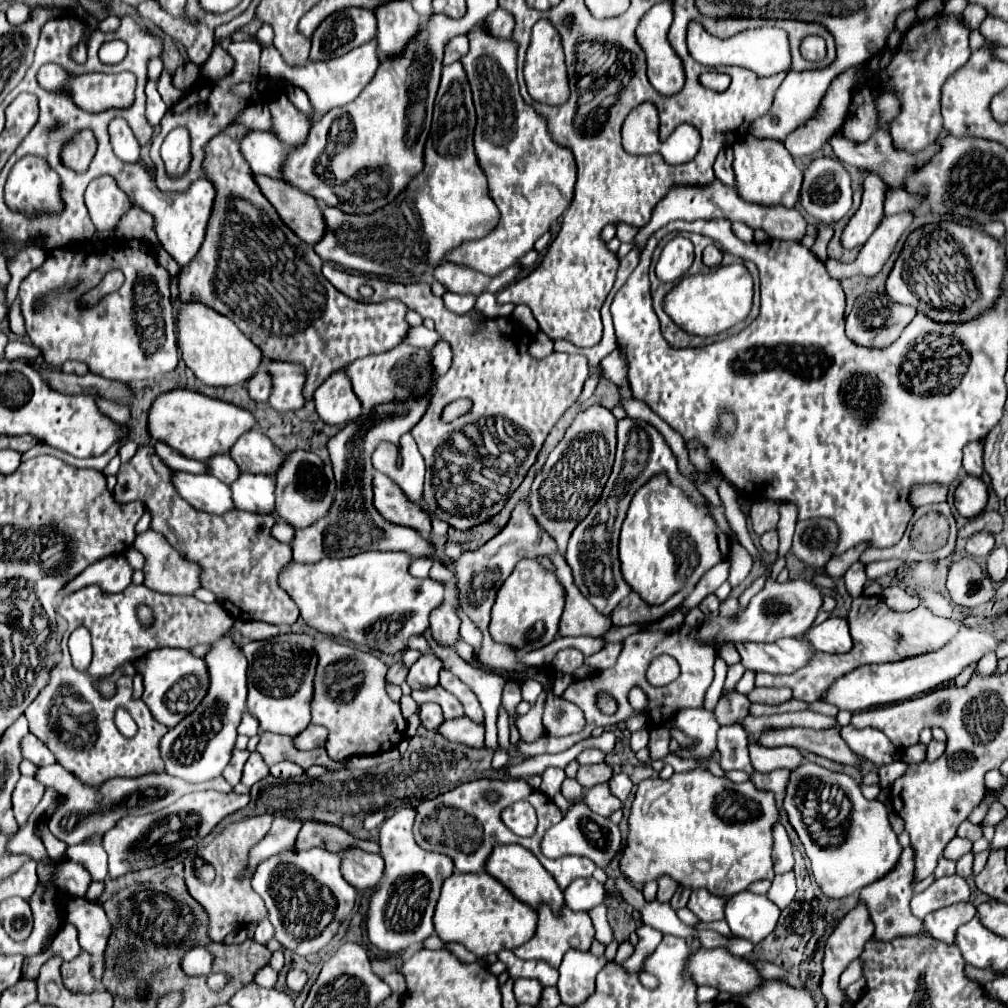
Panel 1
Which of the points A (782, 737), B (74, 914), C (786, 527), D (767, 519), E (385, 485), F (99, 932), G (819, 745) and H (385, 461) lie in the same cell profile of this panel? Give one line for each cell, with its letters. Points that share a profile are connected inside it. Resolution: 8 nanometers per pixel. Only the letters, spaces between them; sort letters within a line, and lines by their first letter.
A G
B F
C
D
E
H

